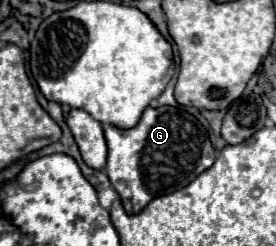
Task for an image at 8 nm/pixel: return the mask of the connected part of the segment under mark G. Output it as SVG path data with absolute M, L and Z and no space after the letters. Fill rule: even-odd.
M149 106L137 126L123 130L103 124L103 130L109 148L105 172L127 214L141 212L153 198L187 186L215 162L215 148L211 146L207 130L181 106Z

